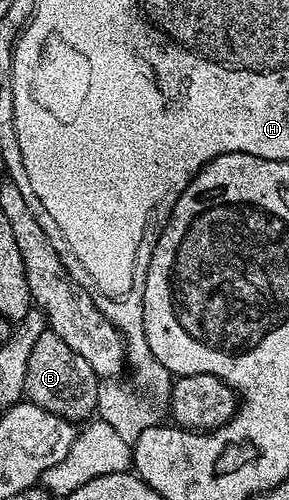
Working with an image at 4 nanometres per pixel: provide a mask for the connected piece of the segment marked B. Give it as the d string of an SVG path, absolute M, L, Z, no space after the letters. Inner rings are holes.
M49 333L42 334L40 340L36 340L26 369L24 396L27 401L53 415L73 422L84 422L97 411L100 385L98 374L88 360L69 348L64 340Z

